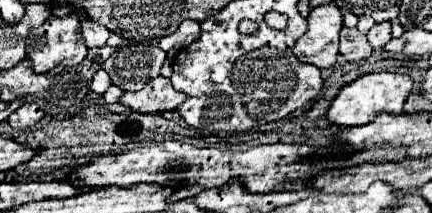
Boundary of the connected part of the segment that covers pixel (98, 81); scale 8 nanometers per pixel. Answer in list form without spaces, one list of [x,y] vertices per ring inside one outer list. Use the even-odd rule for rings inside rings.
[[[97,70],[95,76],[93,76],[91,90],[93,90],[95,94],[103,94],[109,86],[111,86],[111,78],[109,78],[109,74],[107,74],[105,70]]]

